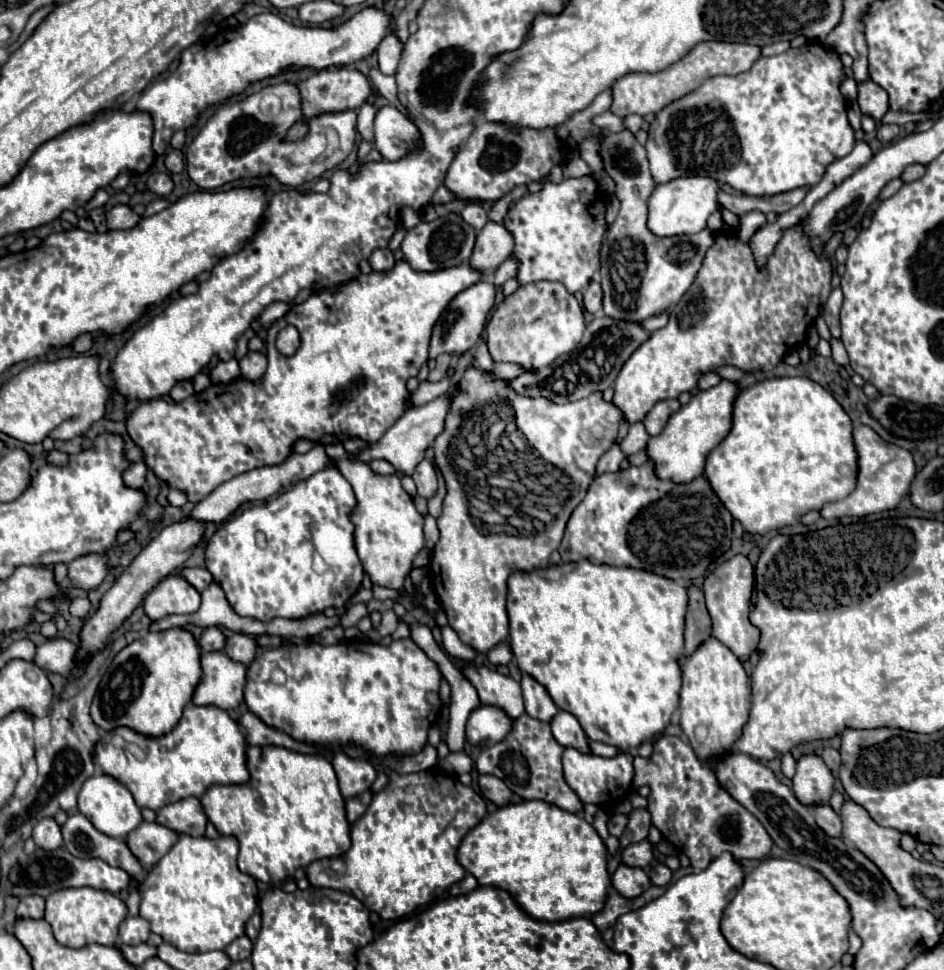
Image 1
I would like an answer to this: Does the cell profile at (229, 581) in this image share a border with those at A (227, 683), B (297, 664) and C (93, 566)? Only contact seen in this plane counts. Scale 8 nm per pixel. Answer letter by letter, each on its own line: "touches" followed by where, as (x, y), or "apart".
A: apart
B: apart
C: apart

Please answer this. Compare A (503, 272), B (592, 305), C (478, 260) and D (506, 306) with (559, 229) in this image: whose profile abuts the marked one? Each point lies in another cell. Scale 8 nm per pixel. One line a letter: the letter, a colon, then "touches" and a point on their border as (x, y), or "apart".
A: touches (519, 264)
B: touches (588, 283)
C: touches (511, 235)
D: touches (550, 280)

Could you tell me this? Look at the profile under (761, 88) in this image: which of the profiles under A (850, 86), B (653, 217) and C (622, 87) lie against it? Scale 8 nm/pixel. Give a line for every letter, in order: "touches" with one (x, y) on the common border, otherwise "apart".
A: touches (841, 92)
B: touches (691, 176)
C: touches (705, 80)

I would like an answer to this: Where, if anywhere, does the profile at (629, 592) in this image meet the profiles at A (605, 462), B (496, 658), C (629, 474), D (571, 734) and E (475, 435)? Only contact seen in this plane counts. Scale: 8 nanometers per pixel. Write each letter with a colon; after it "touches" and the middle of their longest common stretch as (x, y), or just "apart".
A: apart
B: touches (511, 650)
C: touches (627, 566)
D: touches (577, 719)
E: touches (507, 594)

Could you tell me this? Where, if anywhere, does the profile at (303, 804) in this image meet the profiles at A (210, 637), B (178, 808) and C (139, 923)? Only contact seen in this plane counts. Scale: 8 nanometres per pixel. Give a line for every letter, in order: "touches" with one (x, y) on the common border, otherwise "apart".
A: apart
B: touches (203, 809)
C: apart

